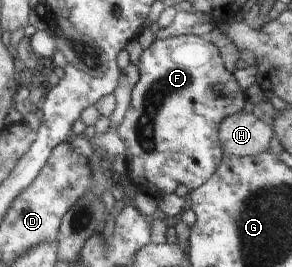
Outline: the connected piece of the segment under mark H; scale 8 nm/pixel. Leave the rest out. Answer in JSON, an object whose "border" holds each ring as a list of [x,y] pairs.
{"border":[[[236,113],[221,122],[219,142],[223,154],[245,157],[268,151],[272,126],[264,124],[252,113]]]}

